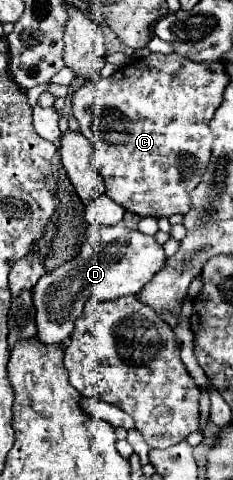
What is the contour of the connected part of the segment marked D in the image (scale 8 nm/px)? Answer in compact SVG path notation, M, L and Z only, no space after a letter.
M119 221L117 225L113 225L113 241L105 241L101 229L107 227L91 227L81 253L73 261L55 269L53 273L45 273L31 289L33 305L37 311L39 343L65 345L73 333L75 319L81 317L87 301L93 295L99 301L111 301L123 295L133 295L165 265L167 257L163 245L159 245L155 237L149 237L141 231L133 231L123 221Z

